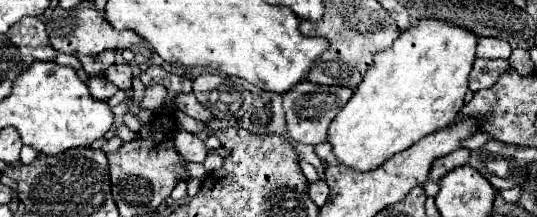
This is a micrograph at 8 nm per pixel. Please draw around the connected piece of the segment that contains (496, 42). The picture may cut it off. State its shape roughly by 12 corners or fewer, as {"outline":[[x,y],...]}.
{"outline":[[480,37],[476,57],[508,59],[512,47],[500,37]]}

